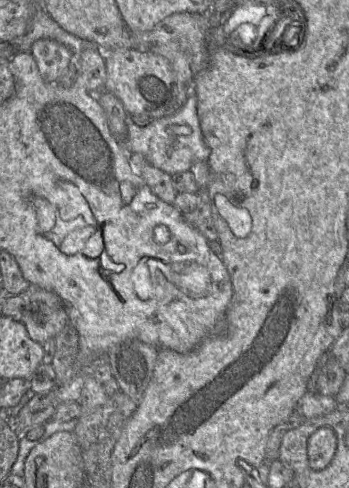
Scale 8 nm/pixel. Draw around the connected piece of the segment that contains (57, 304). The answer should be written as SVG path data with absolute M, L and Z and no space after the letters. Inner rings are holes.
M29 284L22 295L24 307L21 321L33 341L43 344L55 338L69 323L62 300L54 292Z

